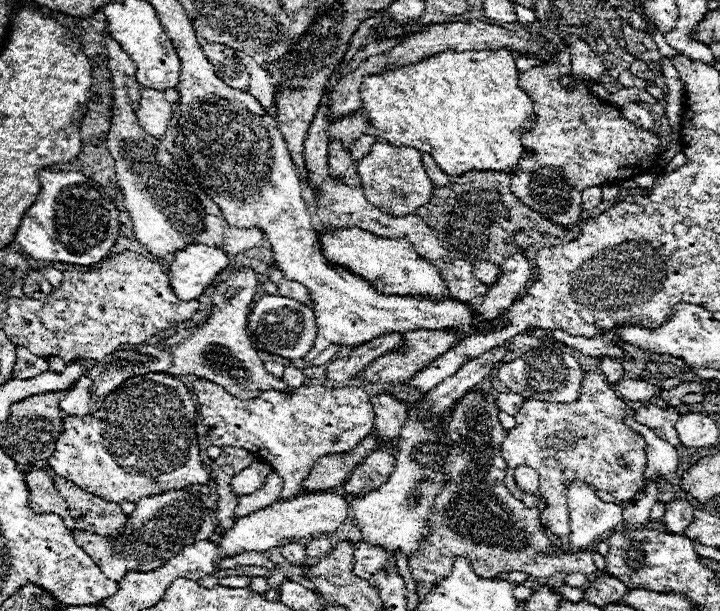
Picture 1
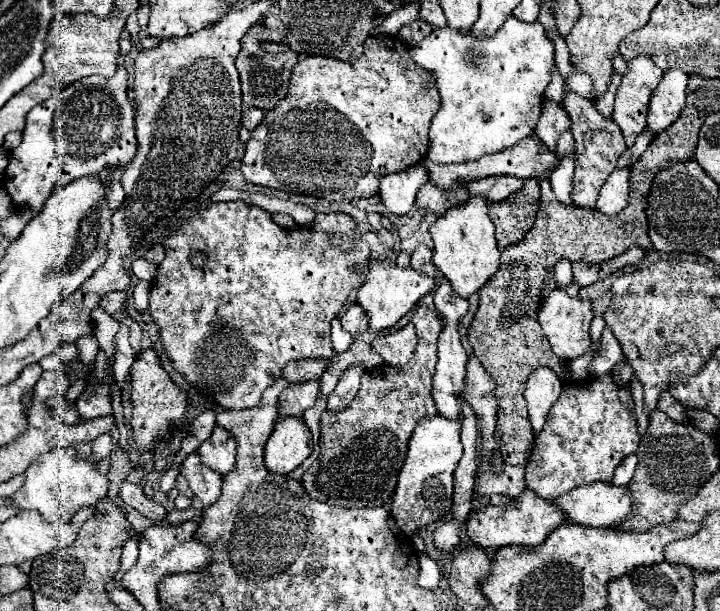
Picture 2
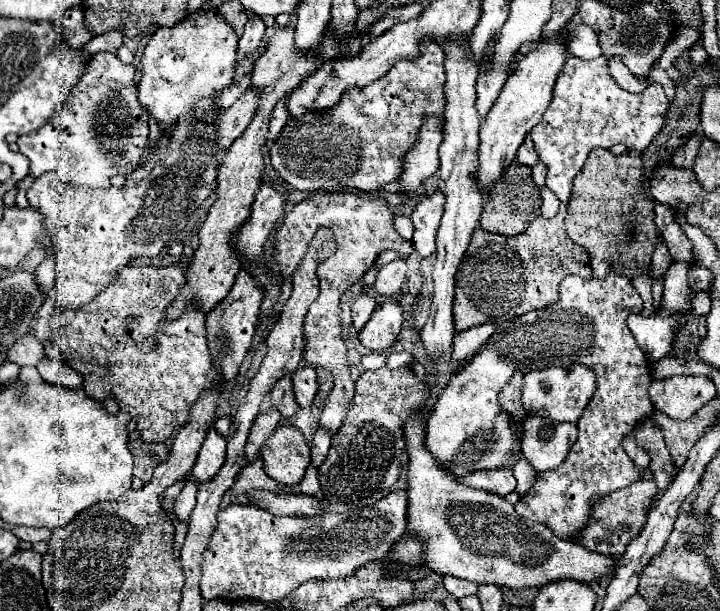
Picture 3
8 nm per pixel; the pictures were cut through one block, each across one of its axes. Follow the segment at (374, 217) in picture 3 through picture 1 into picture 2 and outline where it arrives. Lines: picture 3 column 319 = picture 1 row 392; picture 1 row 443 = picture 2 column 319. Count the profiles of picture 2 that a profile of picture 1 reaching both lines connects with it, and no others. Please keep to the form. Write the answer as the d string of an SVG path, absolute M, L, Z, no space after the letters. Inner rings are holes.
M214 202L210 204L206 210L202 210L200 214L196 214L192 220L188 220L184 226L178 228L178 232L170 238L164 240L164 248L166 248L166 258L162 260L162 264L158 266L158 274L154 278L154 286L150 290L150 314L152 320L158 324L160 334L162 334L162 344L164 350L168 354L168 358L174 362L174 368L188 380L192 382L202 394L210 396L212 400L216 400L220 406L230 408L230 410L242 410L242 408L252 408L260 402L262 392L282 374L282 370L286 368L286 364L290 360L334 360L336 350L332 346L330 340L330 322L338 316L338 312L344 308L346 298L352 290L358 290L364 282L364 272L360 268L354 266L368 266L370 264L370 248L366 244L366 240L362 240L362 234L356 230L356 222L350 214L322 214L318 212L314 222L310 226L294 226L294 228L280 228L278 224L274 224L270 212L266 212L264 208L258 208L254 204L246 204L246 202ZM330 236L334 238L350 238L354 242L352 250L340 250L340 248L330 248ZM192 252L206 252L208 262L204 268L194 268L190 264L190 254Z

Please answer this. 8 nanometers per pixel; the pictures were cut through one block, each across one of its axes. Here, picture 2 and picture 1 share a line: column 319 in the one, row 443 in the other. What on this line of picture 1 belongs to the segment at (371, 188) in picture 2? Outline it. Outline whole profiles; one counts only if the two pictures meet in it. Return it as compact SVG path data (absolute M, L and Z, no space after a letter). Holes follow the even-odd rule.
M144 374L112 390L100 410L88 416L66 416L64 432L54 454L46 460L52 470L90 494L108 502L136 502L192 484L208 484L196 440L194 394L170 374Z

